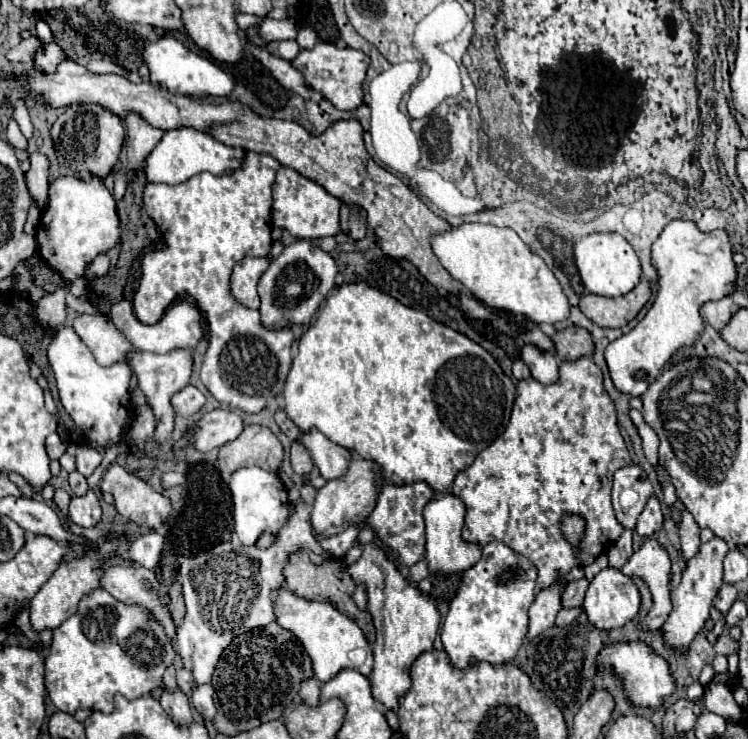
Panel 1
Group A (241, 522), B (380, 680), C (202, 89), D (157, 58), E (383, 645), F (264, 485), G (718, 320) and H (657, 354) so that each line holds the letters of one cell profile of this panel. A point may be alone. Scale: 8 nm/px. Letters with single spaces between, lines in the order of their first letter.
A F
B E
C D
G
H

